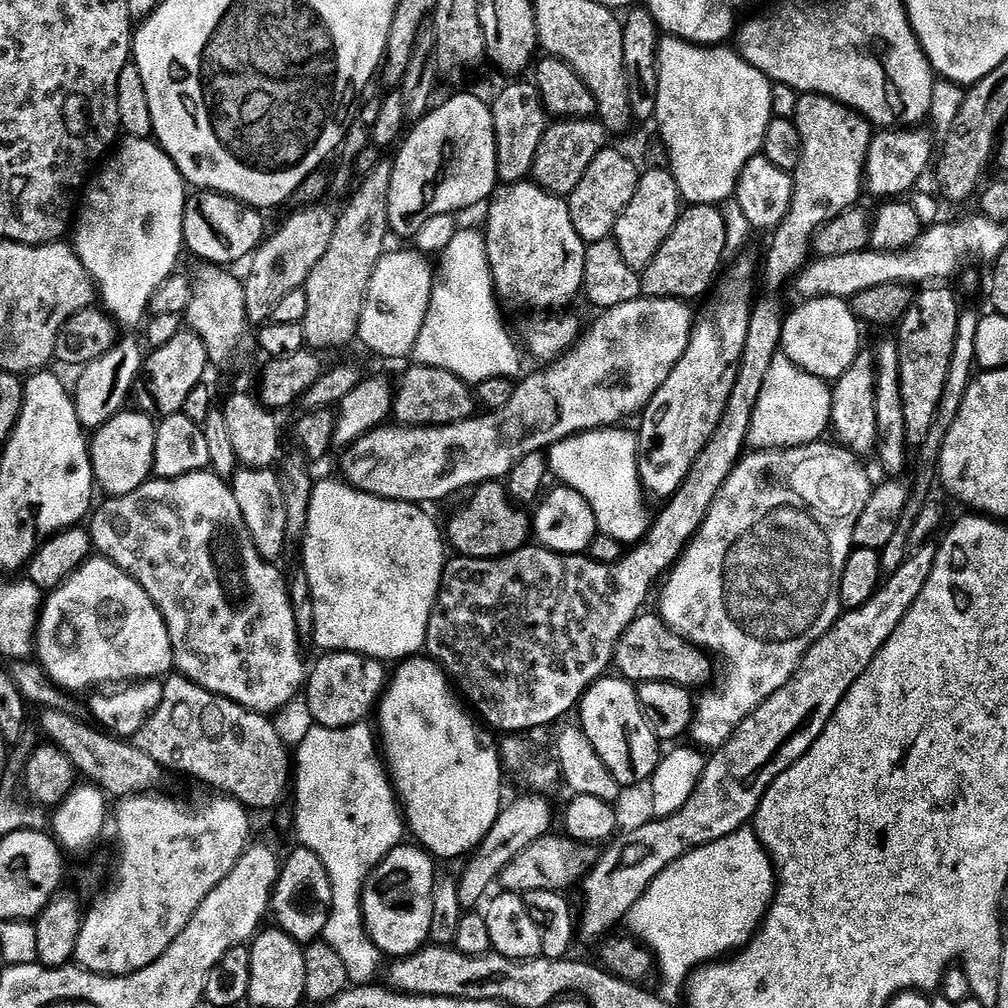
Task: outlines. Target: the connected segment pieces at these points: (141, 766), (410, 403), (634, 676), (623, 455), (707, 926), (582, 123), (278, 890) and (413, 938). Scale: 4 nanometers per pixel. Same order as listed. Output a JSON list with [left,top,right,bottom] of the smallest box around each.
[[40,708,166,798],[392,364,477,428],[614,614,713,690],[547,426,650,546],[626,826,778,985],[531,118,610,198],[270,846,331,946],[362,843,437,958]]

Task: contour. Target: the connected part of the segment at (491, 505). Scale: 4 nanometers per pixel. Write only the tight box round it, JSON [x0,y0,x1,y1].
[446,480,533,560]

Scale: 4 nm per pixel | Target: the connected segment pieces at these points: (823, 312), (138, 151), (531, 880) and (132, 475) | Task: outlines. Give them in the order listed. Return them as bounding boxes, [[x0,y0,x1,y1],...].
[[782,296,862,382],[74,138,186,328],[498,834,598,893],[90,411,157,497]]

